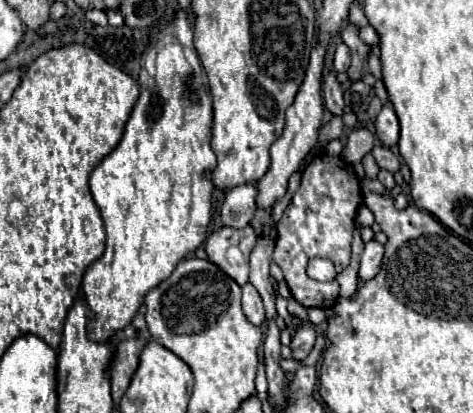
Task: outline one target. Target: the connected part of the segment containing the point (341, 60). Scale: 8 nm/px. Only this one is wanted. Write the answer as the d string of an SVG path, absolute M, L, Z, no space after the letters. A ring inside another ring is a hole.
M338 43L334 51L334 69L336 71L348 71L350 67L350 49L346 43Z

